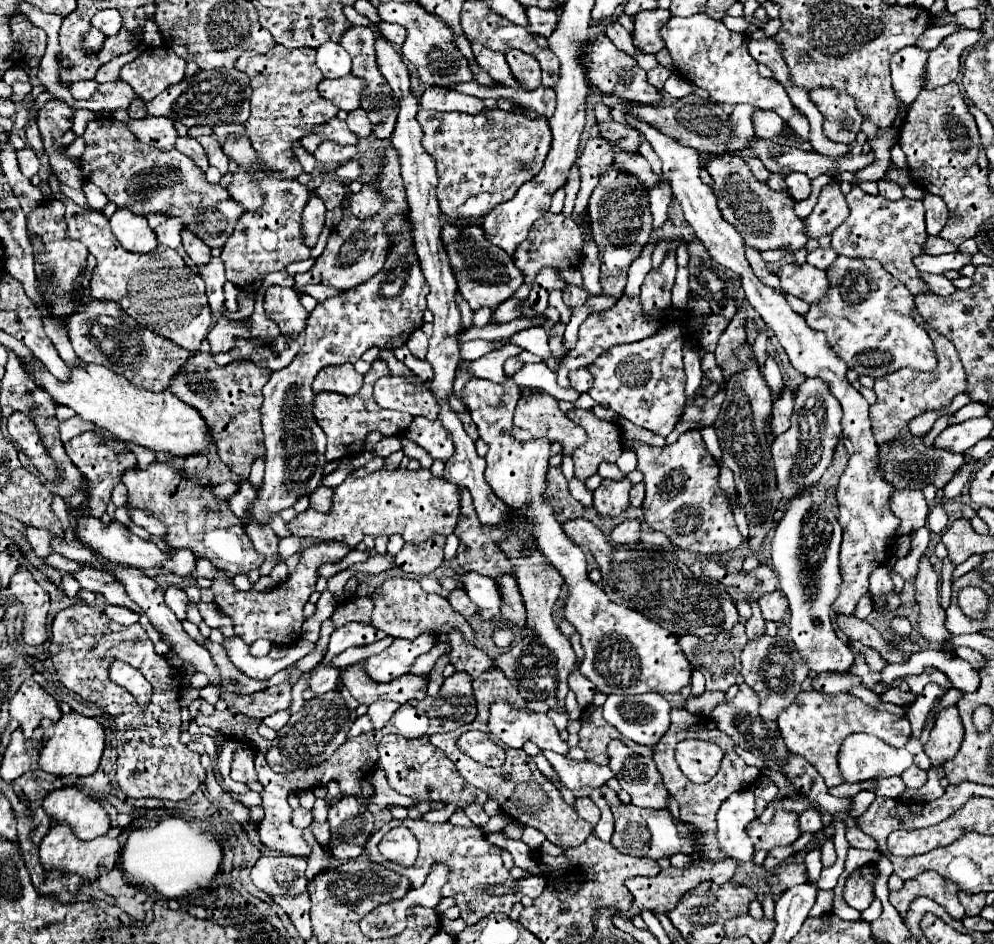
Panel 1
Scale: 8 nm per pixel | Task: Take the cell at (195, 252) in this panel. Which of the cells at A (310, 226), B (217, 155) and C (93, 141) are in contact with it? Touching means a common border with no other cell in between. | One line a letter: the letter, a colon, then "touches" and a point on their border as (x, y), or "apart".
A: apart
B: apart
C: touches (198, 237)

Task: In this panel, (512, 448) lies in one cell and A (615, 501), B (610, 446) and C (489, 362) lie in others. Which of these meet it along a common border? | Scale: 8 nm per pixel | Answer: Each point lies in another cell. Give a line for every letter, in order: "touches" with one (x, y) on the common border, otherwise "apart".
A: apart
B: apart
C: touches (503, 372)

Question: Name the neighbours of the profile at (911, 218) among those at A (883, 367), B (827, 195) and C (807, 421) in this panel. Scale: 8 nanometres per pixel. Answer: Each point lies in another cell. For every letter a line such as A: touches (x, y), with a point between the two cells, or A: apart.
A: touches (882, 267)
B: touches (846, 216)
C: apart

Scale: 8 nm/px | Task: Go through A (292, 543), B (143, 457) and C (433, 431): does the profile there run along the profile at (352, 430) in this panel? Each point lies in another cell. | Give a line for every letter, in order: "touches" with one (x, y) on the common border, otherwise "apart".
A: apart
B: apart
C: touches (408, 426)

